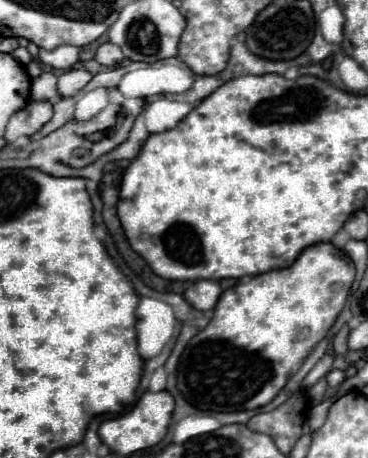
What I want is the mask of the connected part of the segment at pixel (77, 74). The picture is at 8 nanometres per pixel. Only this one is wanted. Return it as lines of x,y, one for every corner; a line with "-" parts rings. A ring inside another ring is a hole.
71,69
59,75
59,95
61,97
73,97
77,95
89,81
91,73
87,69

